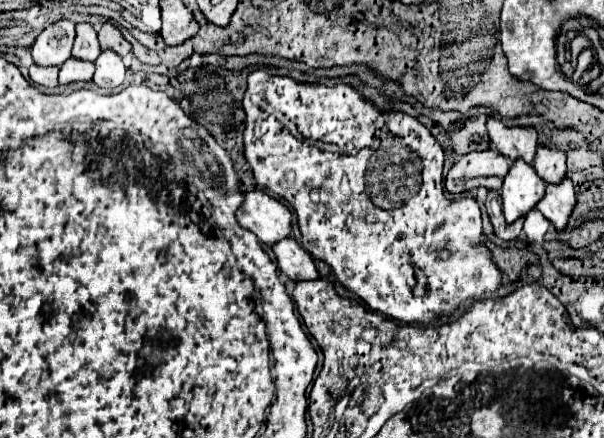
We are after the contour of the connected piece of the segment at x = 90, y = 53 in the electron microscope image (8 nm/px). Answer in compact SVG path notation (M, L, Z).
M81 22L77 24L77 36L75 36L75 44L73 44L73 56L81 58L81 60L95 60L99 56L101 48L99 48L99 40L97 40L97 32L89 22Z

